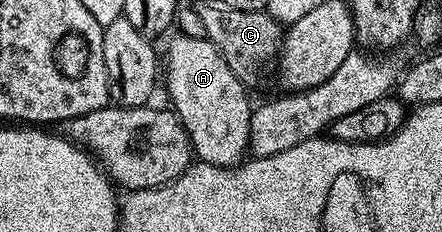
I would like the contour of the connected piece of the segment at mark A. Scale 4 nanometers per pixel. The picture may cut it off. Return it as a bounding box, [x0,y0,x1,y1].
[165,33,253,166]

